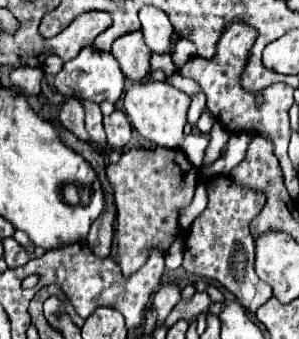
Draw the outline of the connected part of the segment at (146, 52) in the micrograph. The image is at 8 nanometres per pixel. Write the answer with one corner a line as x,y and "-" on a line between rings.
142,31
118,37
112,43
112,55
130,81
142,81
142,77
150,73
150,49
142,39

